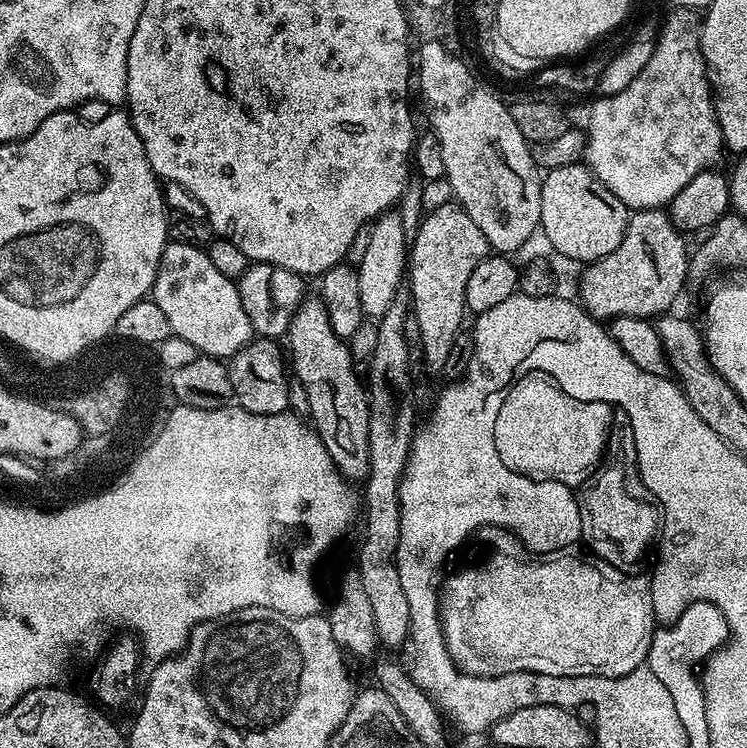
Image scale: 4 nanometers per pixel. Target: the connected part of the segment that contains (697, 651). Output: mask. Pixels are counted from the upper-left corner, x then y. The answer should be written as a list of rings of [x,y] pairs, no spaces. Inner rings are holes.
[[[704,601],[692,603],[677,620],[657,629],[648,651],[646,666],[664,686],[675,689],[676,684],[684,684],[689,680],[694,664],[701,665],[727,641],[728,623],[721,610]]]

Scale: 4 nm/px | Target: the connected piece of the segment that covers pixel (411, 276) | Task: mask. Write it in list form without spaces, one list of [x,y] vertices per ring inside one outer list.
[[[455,202],[427,213],[411,237],[406,267],[410,312],[418,318],[421,330],[419,351],[424,351],[425,362],[436,370],[443,369],[446,358],[450,358],[450,346],[454,346],[454,338],[462,330],[460,323],[466,317],[466,282],[474,266],[489,255],[486,234],[474,226],[474,218]]]

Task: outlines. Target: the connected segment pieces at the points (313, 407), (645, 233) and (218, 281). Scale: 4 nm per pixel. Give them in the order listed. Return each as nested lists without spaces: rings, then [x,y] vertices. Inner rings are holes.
[[[305,298],[301,302],[288,327],[287,340],[291,369],[295,379],[306,390],[307,415],[312,427],[345,480],[367,481],[370,466],[368,394],[361,377],[360,380],[356,377],[356,364],[352,361],[351,350],[344,345],[347,343],[341,336],[334,334],[334,326],[330,326],[330,318],[320,299]]]
[[[642,208],[628,218],[622,242],[610,254],[593,260],[580,276],[579,303],[589,316],[600,322],[610,322],[615,316],[643,316],[655,318],[667,313],[680,296],[684,283],[690,280],[690,248],[684,245],[685,233],[676,227],[671,215],[664,208]]]
[[[170,242],[164,247],[150,298],[166,314],[173,336],[186,338],[197,353],[230,358],[254,338],[236,286],[237,281],[226,278],[214,267],[203,247]]]

